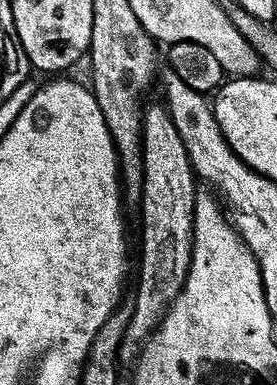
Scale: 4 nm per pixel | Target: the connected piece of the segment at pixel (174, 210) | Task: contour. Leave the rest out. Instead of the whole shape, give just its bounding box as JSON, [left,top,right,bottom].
[118,104,198,366]

